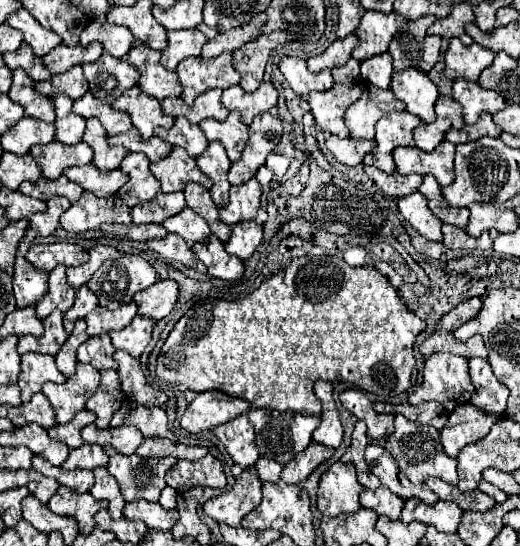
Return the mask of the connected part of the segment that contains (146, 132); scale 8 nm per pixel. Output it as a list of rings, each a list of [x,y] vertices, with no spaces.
[[[137,85],[115,99],[113,107],[117,111],[125,111],[131,117],[131,123],[139,131],[141,139],[151,139],[155,127],[173,127],[173,117],[165,115],[161,103],[155,97],[141,93]]]

